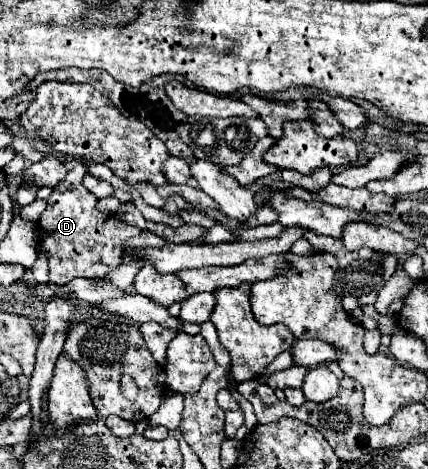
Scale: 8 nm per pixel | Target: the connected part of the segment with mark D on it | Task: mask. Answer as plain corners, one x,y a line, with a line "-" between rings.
65,157
65,179
55,187
47,199
47,209
41,213
39,227
39,251
49,255
49,281
65,285
75,277
105,277
117,269
123,245
129,237
139,235
141,229
125,223
115,213
101,213
97,209
97,197
81,183
85,165
79,159

